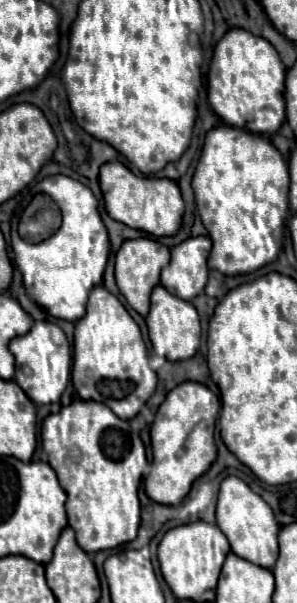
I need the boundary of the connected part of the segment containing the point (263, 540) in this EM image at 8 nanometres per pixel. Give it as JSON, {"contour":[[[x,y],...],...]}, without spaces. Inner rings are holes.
{"contour":[[[225,477],[221,481],[219,489],[219,501],[217,501],[217,525],[229,539],[231,551],[255,565],[261,565],[265,569],[271,569],[277,559],[277,533],[279,523],[275,521],[275,515],[271,507],[251,491],[251,487],[239,479],[239,477]]]}

